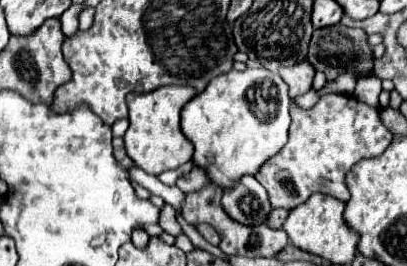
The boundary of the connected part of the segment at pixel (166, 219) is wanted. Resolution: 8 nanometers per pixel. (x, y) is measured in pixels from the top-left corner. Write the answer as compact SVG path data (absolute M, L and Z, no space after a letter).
M168 203L160 209L158 225L160 225L166 233L170 233L170 235L178 235L178 233L182 231L182 229L180 229L180 223L176 221L176 209L174 209L172 205L168 205Z

